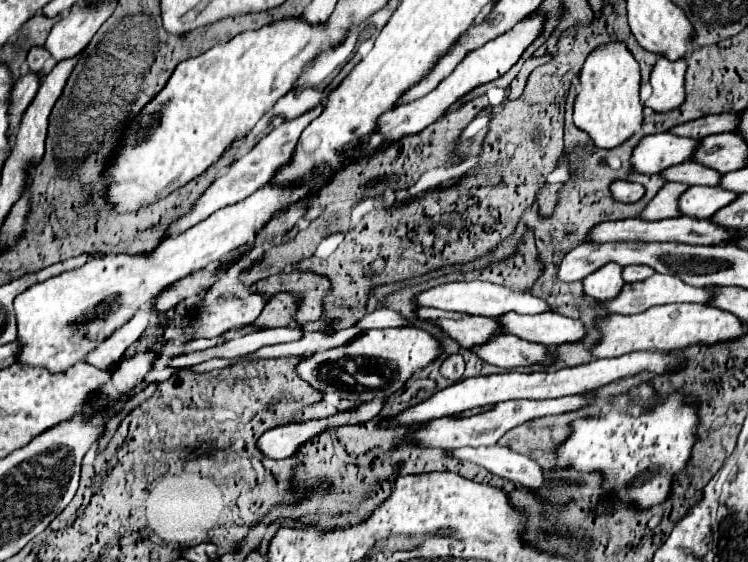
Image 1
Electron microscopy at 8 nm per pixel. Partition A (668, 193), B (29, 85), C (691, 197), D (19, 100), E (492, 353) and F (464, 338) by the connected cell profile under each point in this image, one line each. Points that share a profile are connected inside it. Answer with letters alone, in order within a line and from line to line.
A
B D
C
E
F

